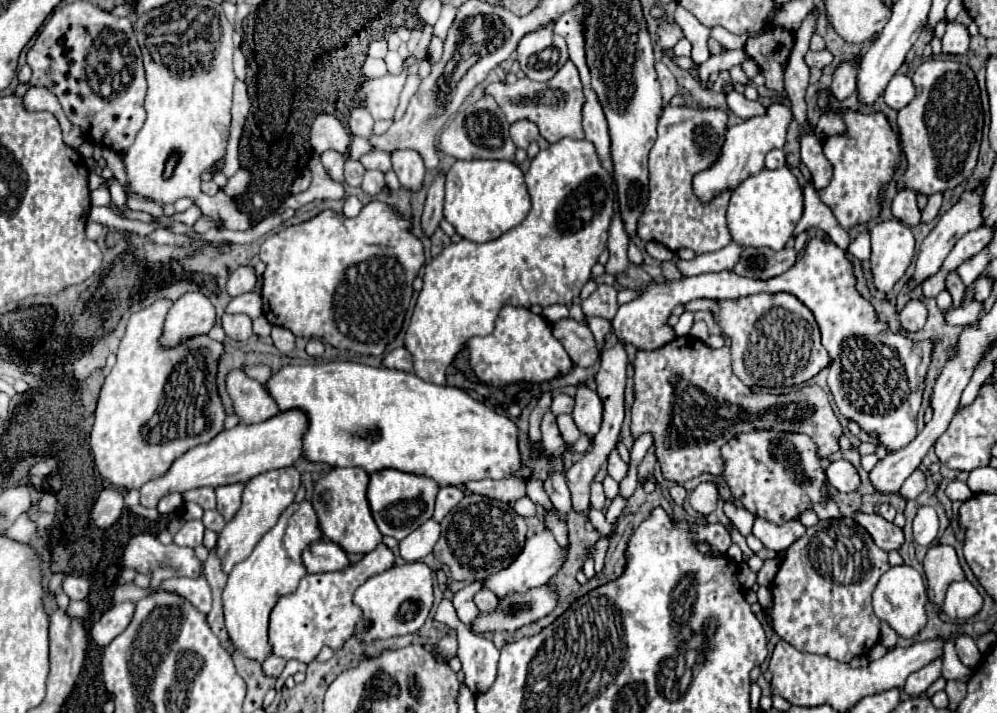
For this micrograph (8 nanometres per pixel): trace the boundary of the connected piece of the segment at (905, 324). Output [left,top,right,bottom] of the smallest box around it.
[899,299,927,333]

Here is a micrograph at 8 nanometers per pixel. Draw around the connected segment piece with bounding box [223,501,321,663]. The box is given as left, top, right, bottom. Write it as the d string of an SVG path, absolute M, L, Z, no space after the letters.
M293 501L281 513L277 525L261 537L253 553L231 569L227 585L223 589L225 625L227 625L233 645L241 649L245 657L261 663L263 659L271 655L271 647L267 641L269 639L267 637L269 613L273 605L277 603L277 599L293 593L299 581L307 575L301 553L319 539L321 539L321 529L319 529L315 509L311 507L311 501L301 501L301 503Z

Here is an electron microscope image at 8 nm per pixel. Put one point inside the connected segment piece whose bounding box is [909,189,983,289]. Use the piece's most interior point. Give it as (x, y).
(966, 215)

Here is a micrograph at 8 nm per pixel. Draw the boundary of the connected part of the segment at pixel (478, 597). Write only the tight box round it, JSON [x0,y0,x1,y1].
[473,587,497,613]

